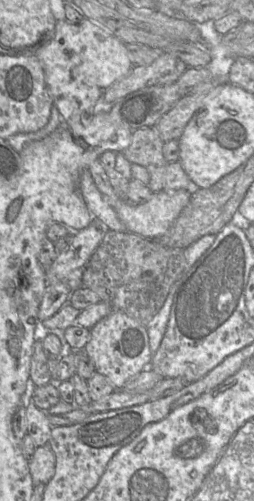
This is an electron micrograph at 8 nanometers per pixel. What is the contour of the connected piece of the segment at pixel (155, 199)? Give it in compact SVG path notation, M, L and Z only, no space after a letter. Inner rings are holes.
M99 159L92 162L88 168L103 199L114 209L126 231L146 239L156 240L166 234L190 200L191 194L186 190L163 190L154 193L148 201L133 204L115 194Z

